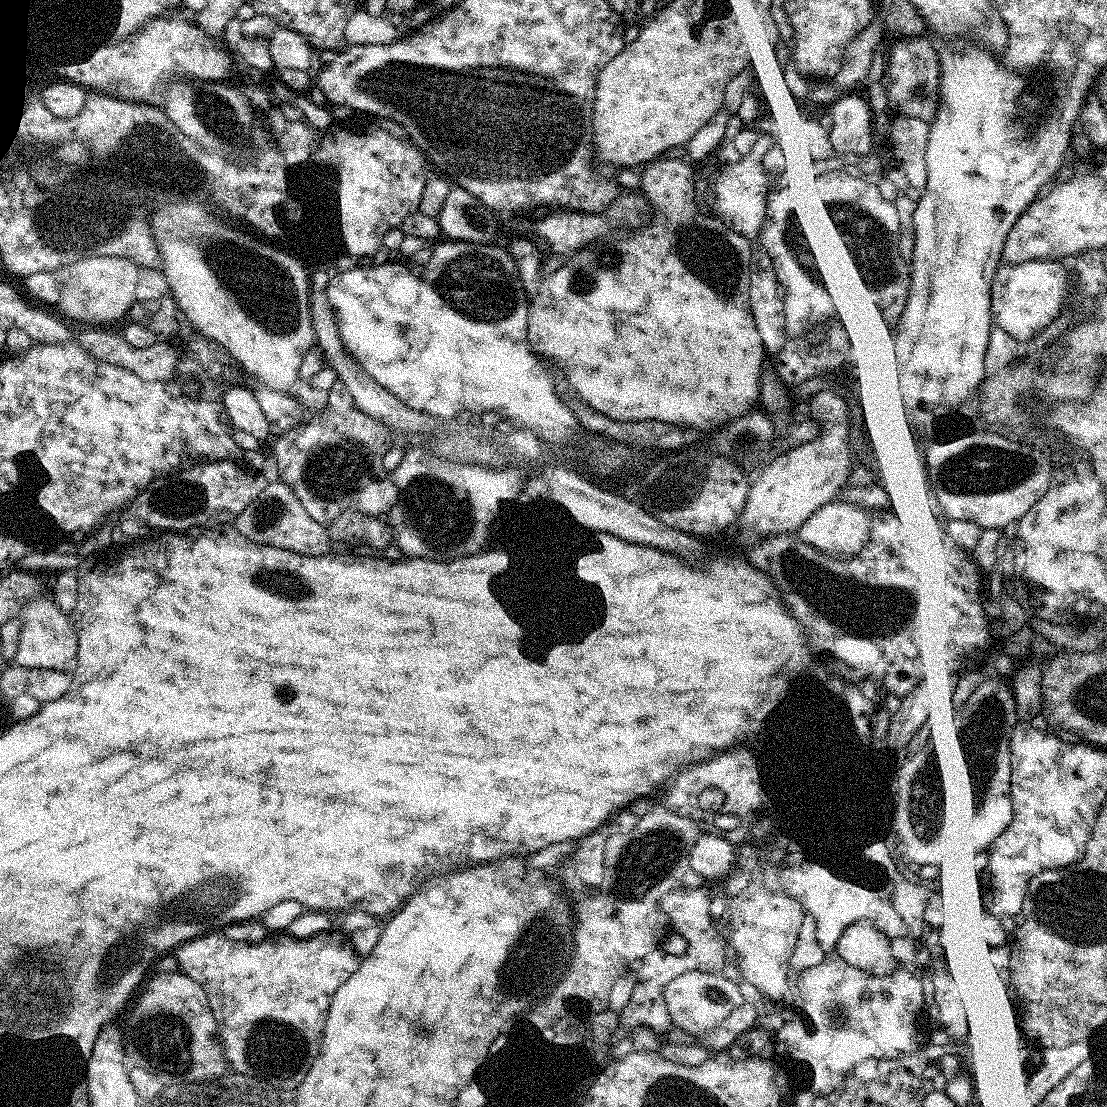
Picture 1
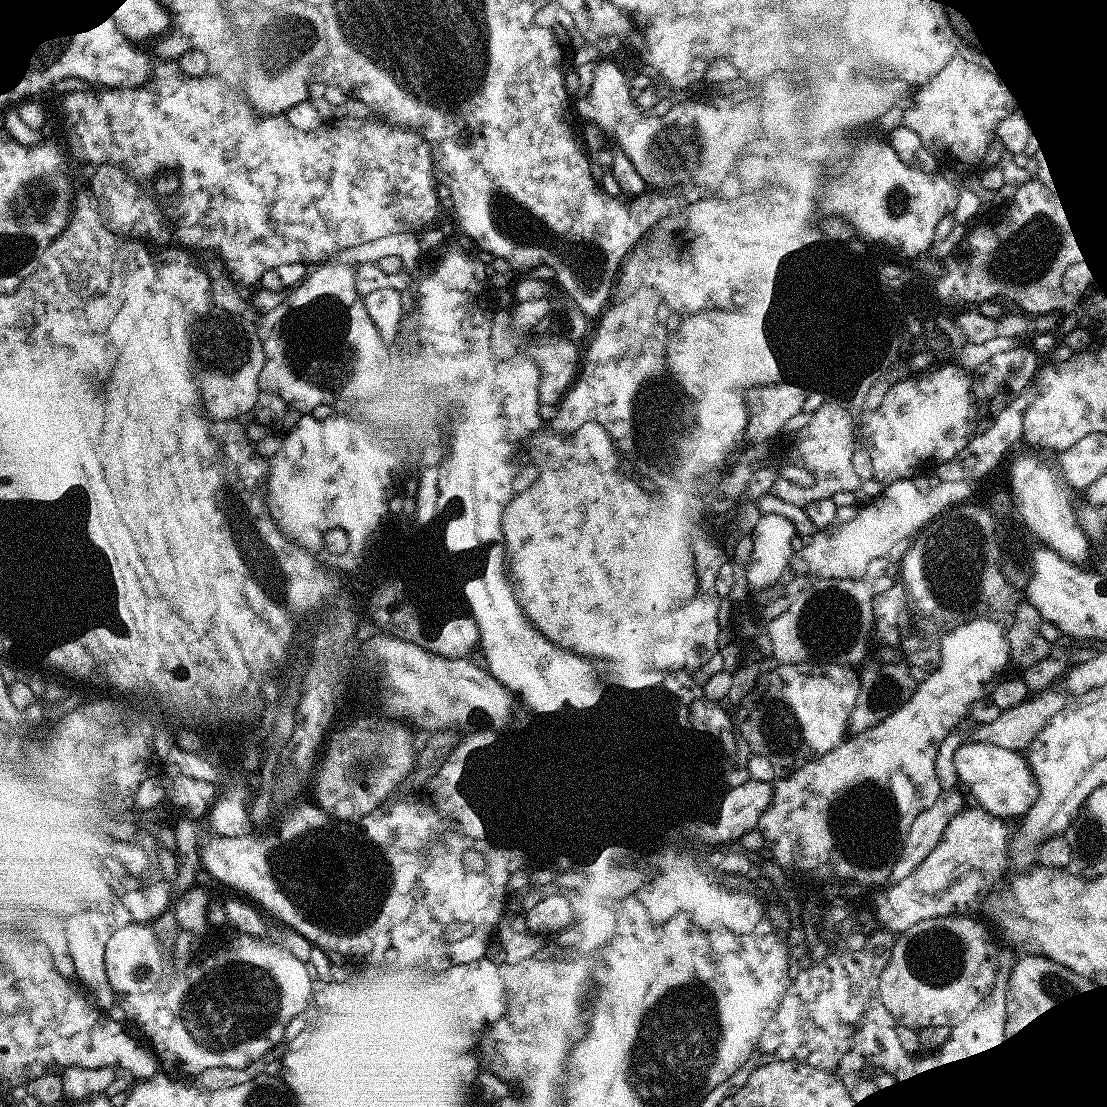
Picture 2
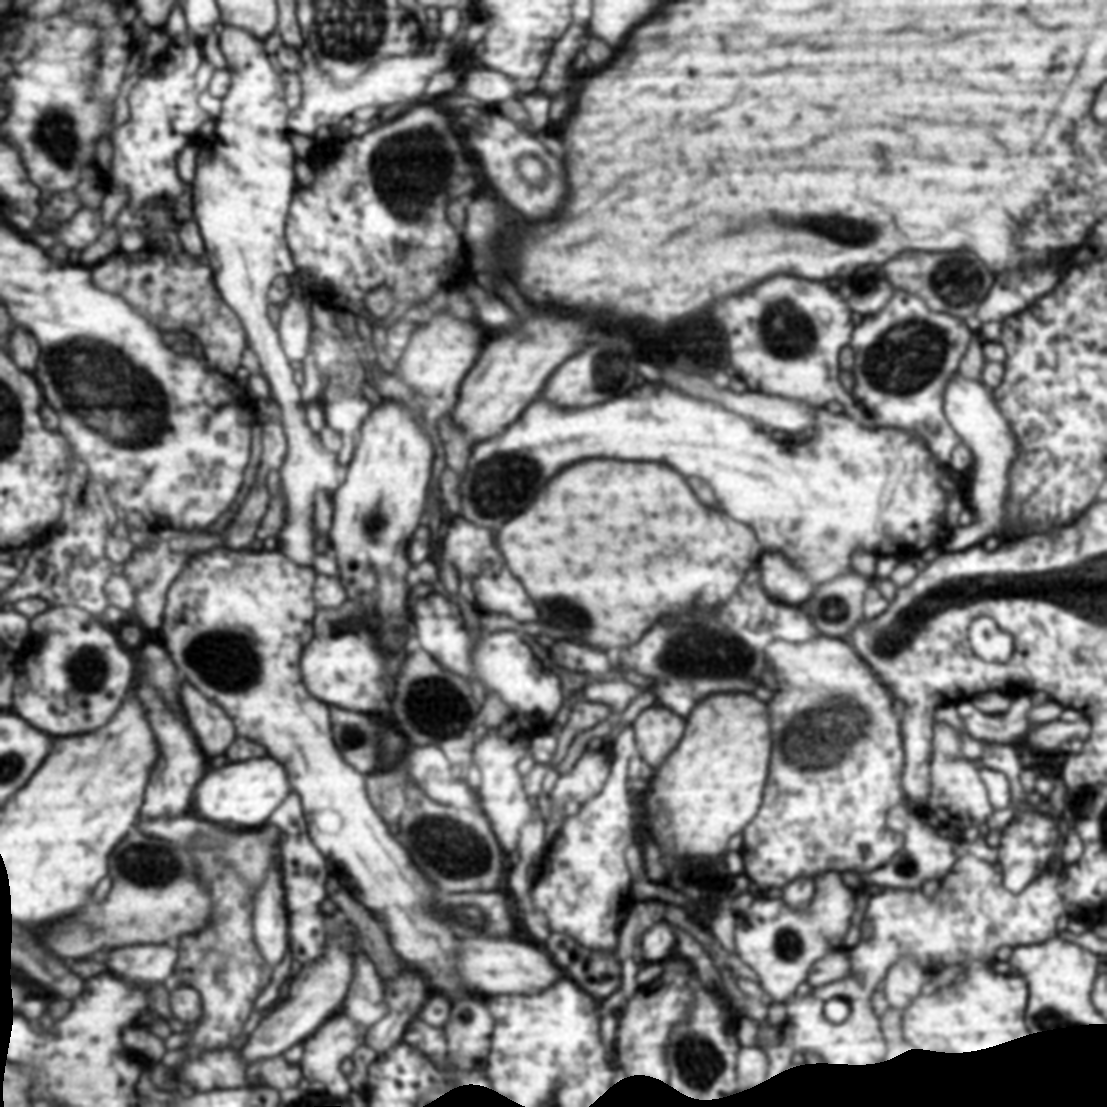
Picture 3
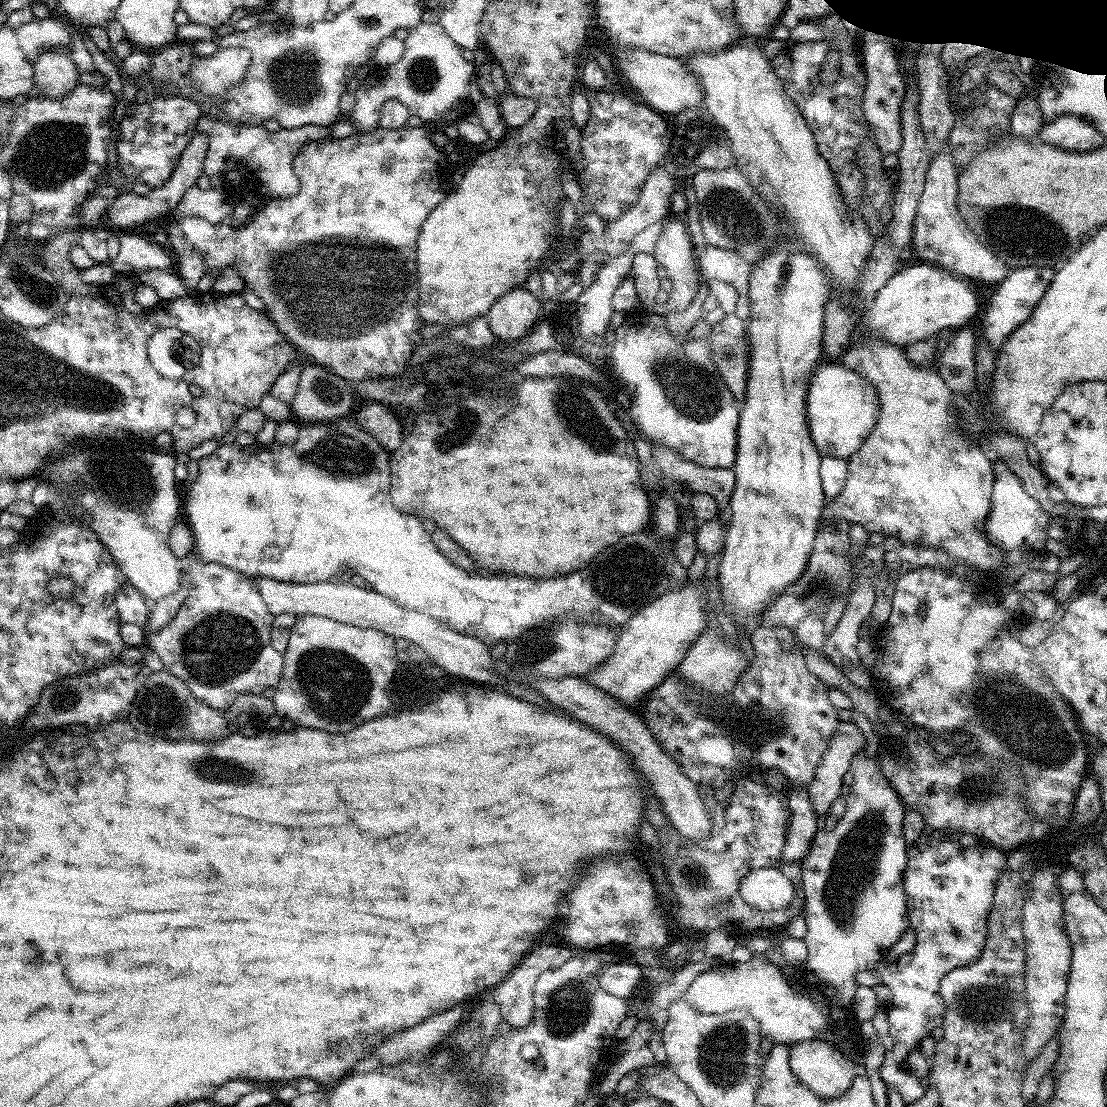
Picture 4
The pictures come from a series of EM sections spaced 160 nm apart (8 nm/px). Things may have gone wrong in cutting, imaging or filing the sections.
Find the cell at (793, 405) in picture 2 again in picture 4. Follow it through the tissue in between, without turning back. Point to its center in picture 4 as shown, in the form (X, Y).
(515, 313)

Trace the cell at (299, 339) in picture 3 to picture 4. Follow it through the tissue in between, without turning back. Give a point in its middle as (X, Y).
(846, 739)

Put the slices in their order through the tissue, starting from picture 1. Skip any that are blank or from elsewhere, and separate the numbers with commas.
1, 4, 3, 2

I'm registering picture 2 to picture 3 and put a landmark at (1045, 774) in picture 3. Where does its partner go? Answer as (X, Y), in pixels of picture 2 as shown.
(638, 59)

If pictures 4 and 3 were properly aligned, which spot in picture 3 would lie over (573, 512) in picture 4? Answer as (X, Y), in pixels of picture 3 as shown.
(575, 534)

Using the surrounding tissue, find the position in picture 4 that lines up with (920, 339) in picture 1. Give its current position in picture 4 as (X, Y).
(755, 458)

